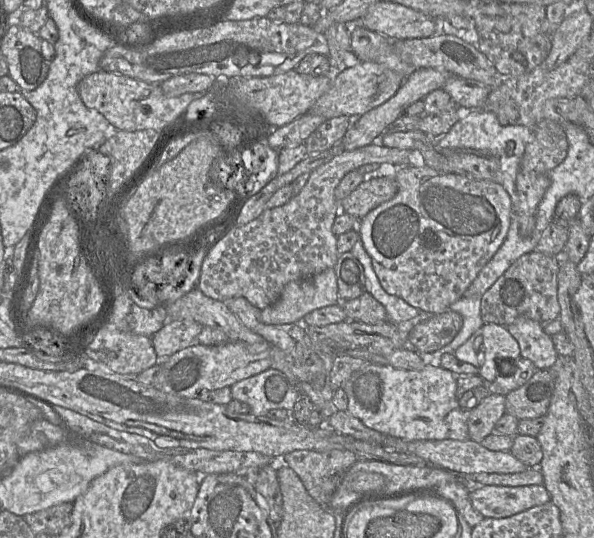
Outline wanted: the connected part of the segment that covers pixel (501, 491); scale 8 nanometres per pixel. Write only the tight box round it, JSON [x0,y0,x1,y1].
[471,485,551,518]

